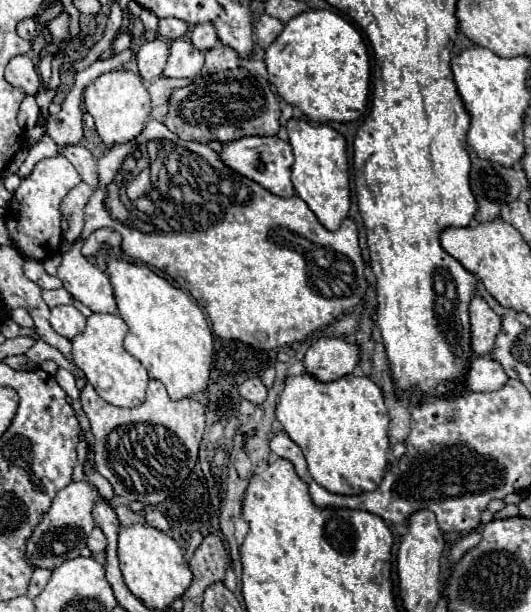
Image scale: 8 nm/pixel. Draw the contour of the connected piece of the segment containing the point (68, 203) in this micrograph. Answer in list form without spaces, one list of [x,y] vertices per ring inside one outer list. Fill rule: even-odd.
[[[80,183],[74,189],[70,189],[68,195],[62,199],[60,211],[62,211],[62,217],[70,225],[68,231],[64,233],[64,239],[68,243],[74,243],[80,237],[80,233],[82,233],[82,227],[84,227],[84,205],[88,203],[92,193],[94,193],[94,189],[90,185]]]

